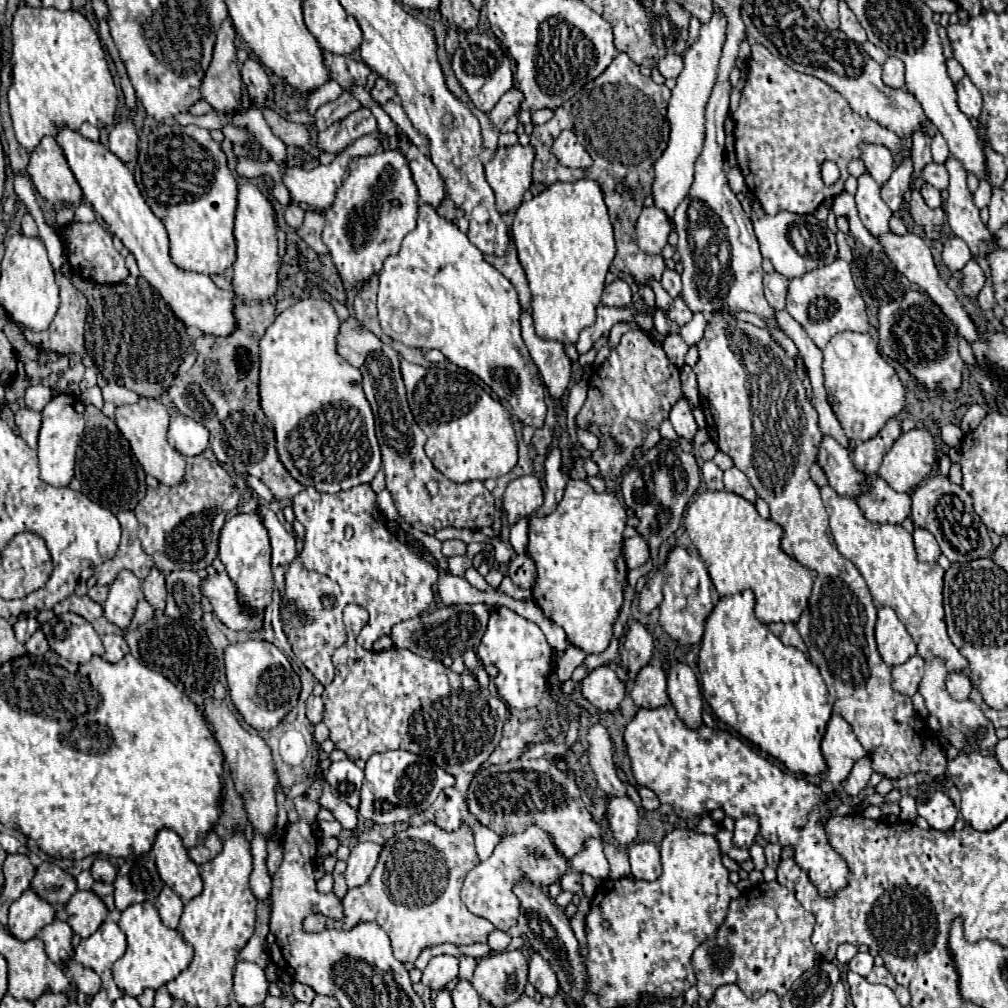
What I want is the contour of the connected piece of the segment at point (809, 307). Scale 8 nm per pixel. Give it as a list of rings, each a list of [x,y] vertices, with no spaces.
[[[840,256],[828,266],[816,268],[799,278],[792,278],[788,286],[785,310],[806,330],[806,334],[818,348],[824,348],[828,340],[838,332],[868,330],[866,304],[854,286],[848,262]]]

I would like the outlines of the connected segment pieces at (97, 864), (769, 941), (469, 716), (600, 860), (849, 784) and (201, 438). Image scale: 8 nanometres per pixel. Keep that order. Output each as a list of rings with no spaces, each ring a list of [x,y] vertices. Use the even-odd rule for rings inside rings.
[[[96,858],[90,872],[92,872],[94,880],[106,882],[106,884],[112,884],[114,878],[116,878],[116,868],[106,858]]]
[[[776,880],[752,886],[740,898],[730,902],[728,916],[718,928],[716,938],[706,940],[692,956],[700,996],[710,1000],[714,990],[722,984],[740,986],[752,1000],[766,992],[784,996],[816,962],[816,952],[810,942],[812,928],[814,914],[804,910],[788,888],[780,886]]]
[[[348,638],[344,646],[334,652],[336,676],[332,684],[324,688],[324,718],[322,722],[330,730],[330,740],[342,750],[350,760],[368,760],[374,752],[386,752],[404,748],[414,754],[442,752],[448,764],[448,772],[458,776],[462,772],[476,772],[492,754],[494,746],[502,738],[502,724],[506,710],[500,714],[500,726],[490,712],[490,692],[478,684],[472,674],[456,674],[452,668],[446,668],[442,662],[420,658],[410,650],[390,648],[382,652],[364,650],[356,640]]]
[[[588,838],[588,842],[584,842],[580,854],[572,858],[572,868],[594,878],[608,878],[608,860],[598,838]]]
[[[864,756],[864,758],[860,758],[860,760],[854,764],[850,776],[846,778],[846,782],[844,782],[844,792],[846,792],[848,796],[858,796],[858,794],[866,788],[870,774],[872,774],[872,760],[870,760],[868,756]]]
[[[176,414],[176,416],[170,418],[168,442],[182,456],[202,454],[208,446],[208,428],[198,424],[196,420],[184,416],[184,414]]]

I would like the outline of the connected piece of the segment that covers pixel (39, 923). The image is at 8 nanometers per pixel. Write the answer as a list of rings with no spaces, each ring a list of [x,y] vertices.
[[[32,888],[26,890],[10,906],[8,930],[18,940],[30,940],[40,934],[40,930],[54,922],[54,908],[38,894],[32,894]]]

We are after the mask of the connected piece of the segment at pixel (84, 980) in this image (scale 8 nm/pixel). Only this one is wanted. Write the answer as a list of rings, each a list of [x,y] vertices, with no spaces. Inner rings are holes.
[[[70,960],[68,962],[68,972],[74,978],[78,990],[84,992],[86,996],[94,996],[94,994],[98,994],[102,990],[102,980],[94,970],[88,970],[88,968],[80,966],[78,962]]]

